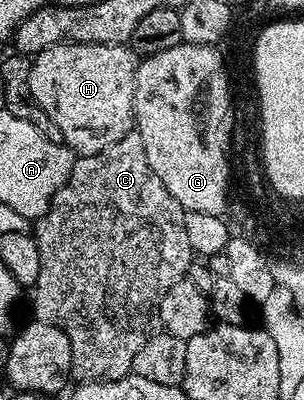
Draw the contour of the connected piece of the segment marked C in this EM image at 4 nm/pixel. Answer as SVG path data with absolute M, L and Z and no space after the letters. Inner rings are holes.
M137 132L125 134L116 145L104 148L95 154L83 154L75 161L72 172L63 186L55 192L50 200L50 210L44 217L33 223L32 233L36 240L36 248L40 248L40 276L36 276L36 284L29 291L30 306L34 309L33 317L44 324L52 324L68 336L68 344L72 344L73 373L82 380L95 382L115 382L126 377L134 369L136 352L144 348L149 340L152 327L156 322L158 302L173 284L185 279L192 255L188 244L188 232L184 232L184 216L180 203L162 186L161 180L154 177L152 168L148 168L148 156L144 156L144 144Z

